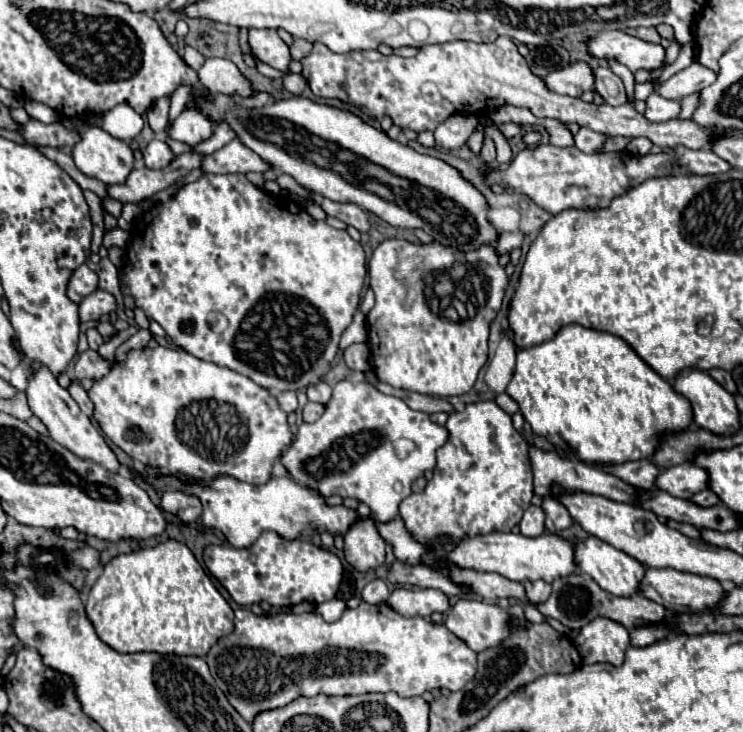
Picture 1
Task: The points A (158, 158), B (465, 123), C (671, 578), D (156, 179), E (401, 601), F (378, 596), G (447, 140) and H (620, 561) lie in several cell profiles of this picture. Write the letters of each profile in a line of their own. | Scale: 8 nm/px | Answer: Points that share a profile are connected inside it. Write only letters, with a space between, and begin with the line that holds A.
A
B G
C
D
E
F
H

